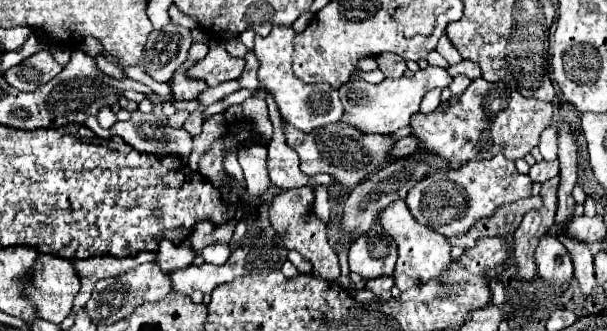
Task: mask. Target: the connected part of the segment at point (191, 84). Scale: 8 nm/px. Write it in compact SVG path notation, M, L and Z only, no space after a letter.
M186 60L172 76L172 92L176 100L194 100L206 90L204 80L194 80L188 76L188 68L194 66L194 60Z

